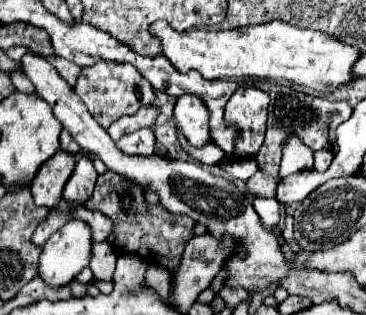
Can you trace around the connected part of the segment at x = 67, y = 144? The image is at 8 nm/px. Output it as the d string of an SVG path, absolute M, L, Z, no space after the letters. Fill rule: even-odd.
M65 129L61 131L61 151L71 153L71 155L77 155L81 151L81 147L75 143L75 139L71 139L71 135L67 135Z

